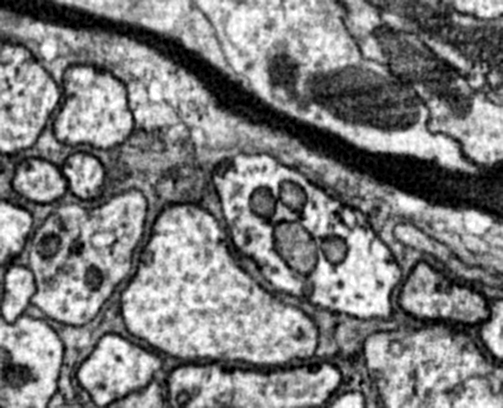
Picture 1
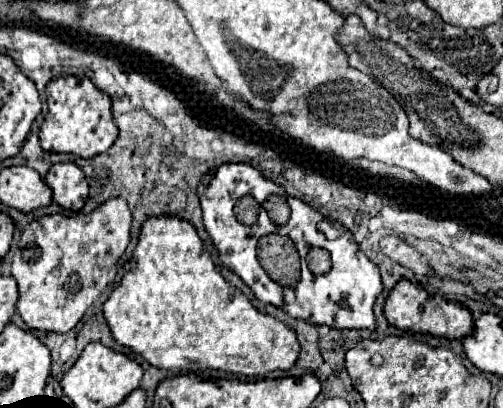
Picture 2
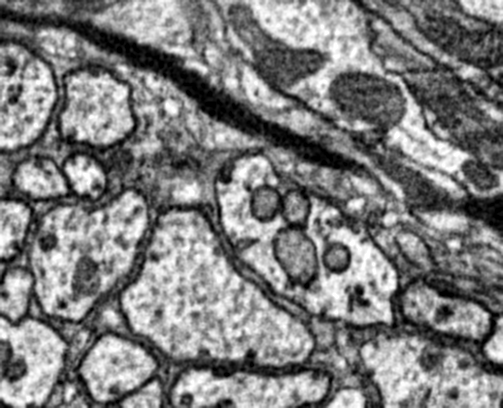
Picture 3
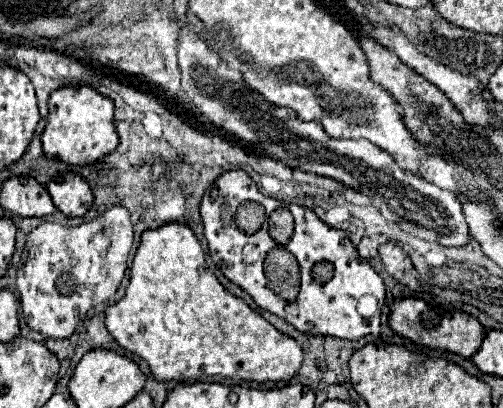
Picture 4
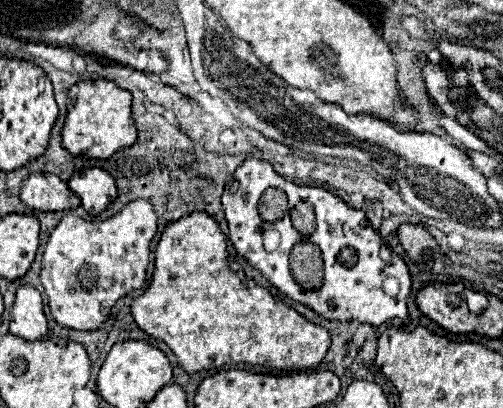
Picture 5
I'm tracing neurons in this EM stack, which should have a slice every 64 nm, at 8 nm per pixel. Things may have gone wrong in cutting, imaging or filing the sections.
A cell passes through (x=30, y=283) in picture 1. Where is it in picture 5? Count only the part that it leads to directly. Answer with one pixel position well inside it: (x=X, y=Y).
(x=28, y=320)

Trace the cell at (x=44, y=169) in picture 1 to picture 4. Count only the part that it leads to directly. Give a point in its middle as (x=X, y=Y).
(x=23, y=196)

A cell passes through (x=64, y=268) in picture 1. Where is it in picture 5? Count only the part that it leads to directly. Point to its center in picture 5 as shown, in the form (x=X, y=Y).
(x=88, y=265)

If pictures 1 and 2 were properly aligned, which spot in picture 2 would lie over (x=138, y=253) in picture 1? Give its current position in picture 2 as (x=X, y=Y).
(x=120, y=258)

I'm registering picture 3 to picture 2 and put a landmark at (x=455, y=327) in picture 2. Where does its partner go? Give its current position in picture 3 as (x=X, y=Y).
(x=469, y=320)

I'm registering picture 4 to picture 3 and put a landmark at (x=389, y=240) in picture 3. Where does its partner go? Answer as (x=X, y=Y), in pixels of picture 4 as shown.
(x=374, y=249)

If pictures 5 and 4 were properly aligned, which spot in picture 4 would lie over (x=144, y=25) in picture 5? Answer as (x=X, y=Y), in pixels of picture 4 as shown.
(x=130, y=37)

